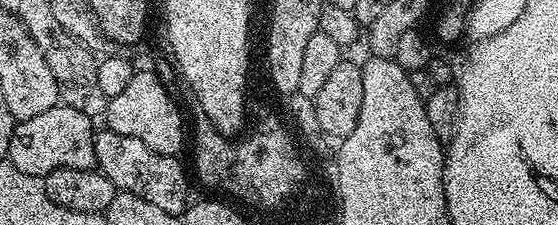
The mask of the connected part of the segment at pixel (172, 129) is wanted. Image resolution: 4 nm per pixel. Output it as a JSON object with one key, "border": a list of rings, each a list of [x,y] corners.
{"border":[[[139,68],[128,79],[124,91],[120,95],[112,95],[106,102],[104,114],[105,128],[116,131],[116,135],[129,135],[139,143],[144,143],[151,151],[160,151],[160,155],[178,157],[182,144],[187,144],[188,131],[182,122],[182,113],[174,102],[172,94],[166,90],[166,85],[150,69]]]}

